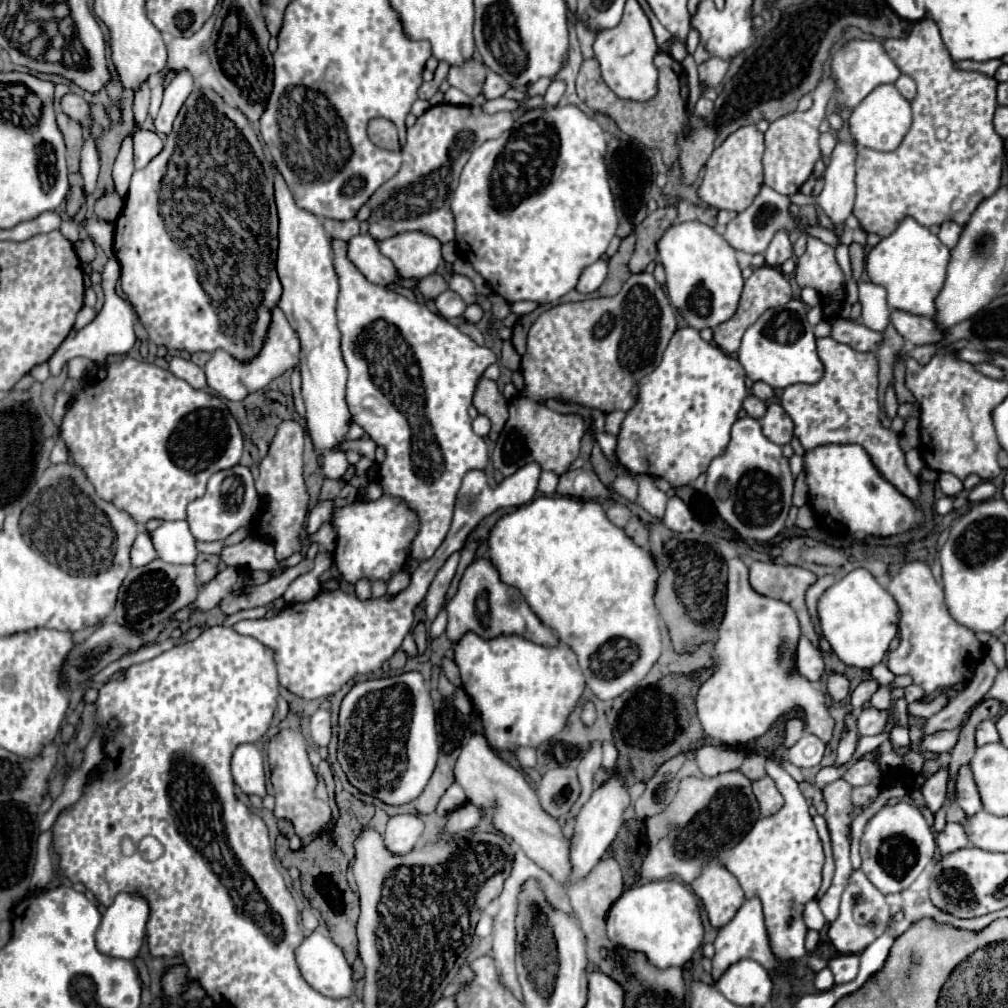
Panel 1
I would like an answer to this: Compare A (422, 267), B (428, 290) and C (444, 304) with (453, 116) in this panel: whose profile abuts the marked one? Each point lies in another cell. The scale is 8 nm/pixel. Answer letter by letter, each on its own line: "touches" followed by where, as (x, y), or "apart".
A: touches (412, 231)
B: apart
C: apart

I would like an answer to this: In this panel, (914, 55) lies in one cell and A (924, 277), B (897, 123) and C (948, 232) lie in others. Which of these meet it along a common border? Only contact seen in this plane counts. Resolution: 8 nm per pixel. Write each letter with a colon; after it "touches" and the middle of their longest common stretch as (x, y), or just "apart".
A: touches (905, 218)
B: touches (900, 141)
C: touches (951, 220)

